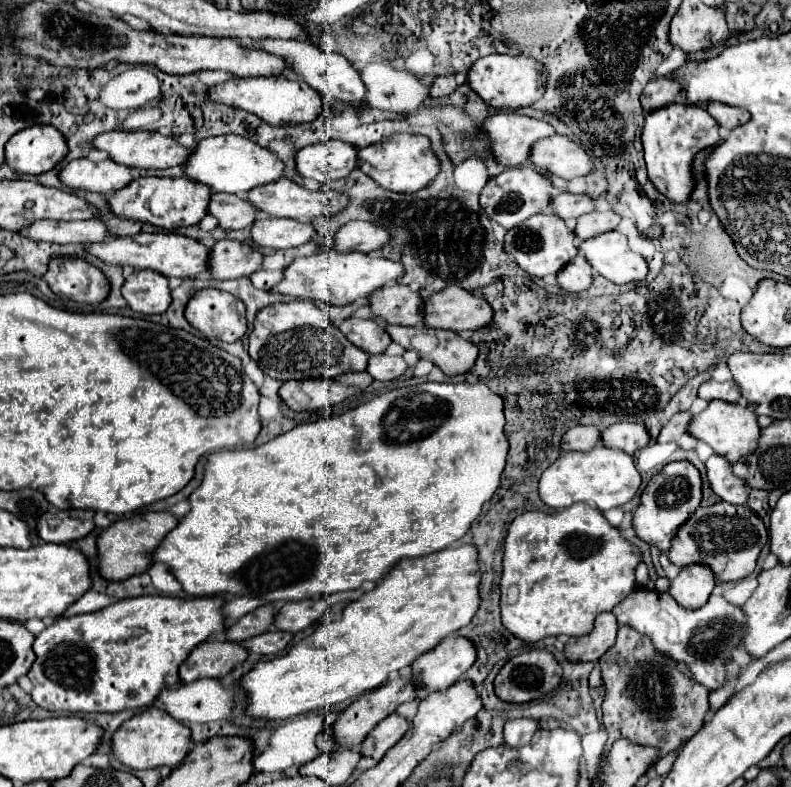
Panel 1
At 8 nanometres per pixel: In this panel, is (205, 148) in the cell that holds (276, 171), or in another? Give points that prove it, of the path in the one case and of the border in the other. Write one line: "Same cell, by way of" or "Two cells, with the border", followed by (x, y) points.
Same cell, by way of (272, 172)

